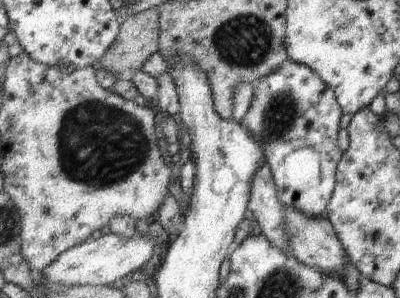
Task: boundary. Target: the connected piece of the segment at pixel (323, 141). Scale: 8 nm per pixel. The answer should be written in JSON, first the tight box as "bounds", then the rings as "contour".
{"bounds":[239,60,343,218],"contour":[[[292,60],[284,62],[274,73],[262,78],[253,90],[252,104],[239,124],[250,130],[250,134],[262,146],[278,199],[284,207],[294,208],[298,210],[298,214],[302,212],[308,218],[327,218],[328,202],[336,187],[337,165],[342,158],[337,141],[343,113],[334,92],[308,66]]]}

